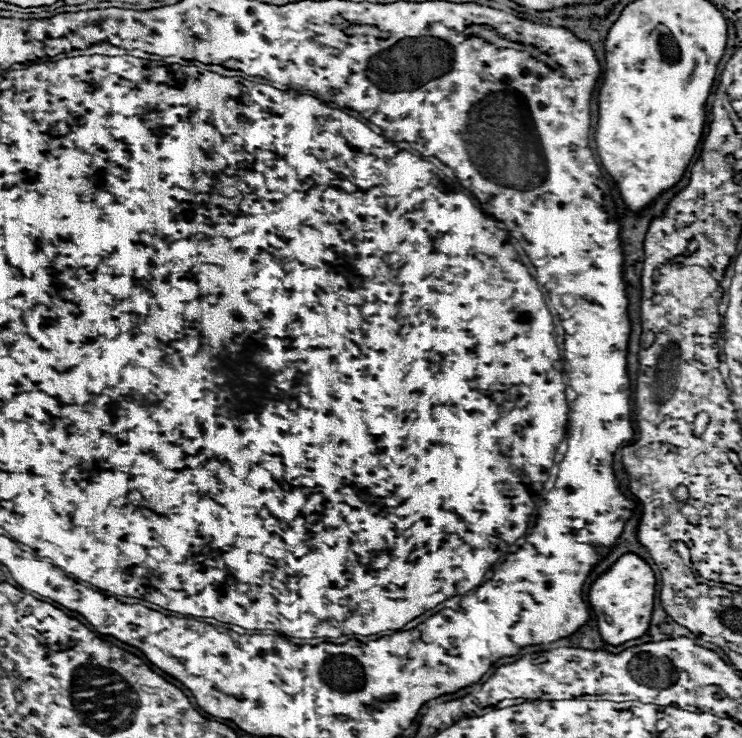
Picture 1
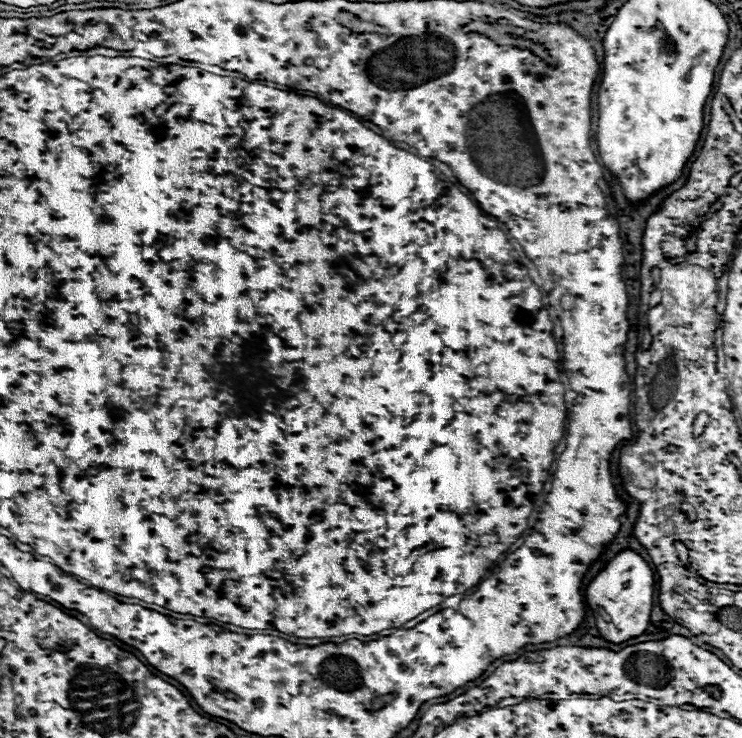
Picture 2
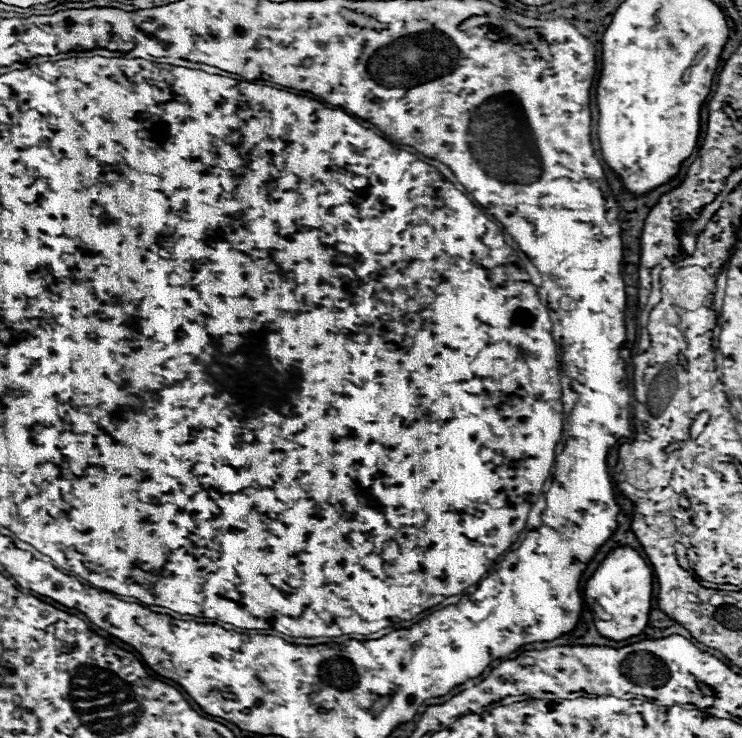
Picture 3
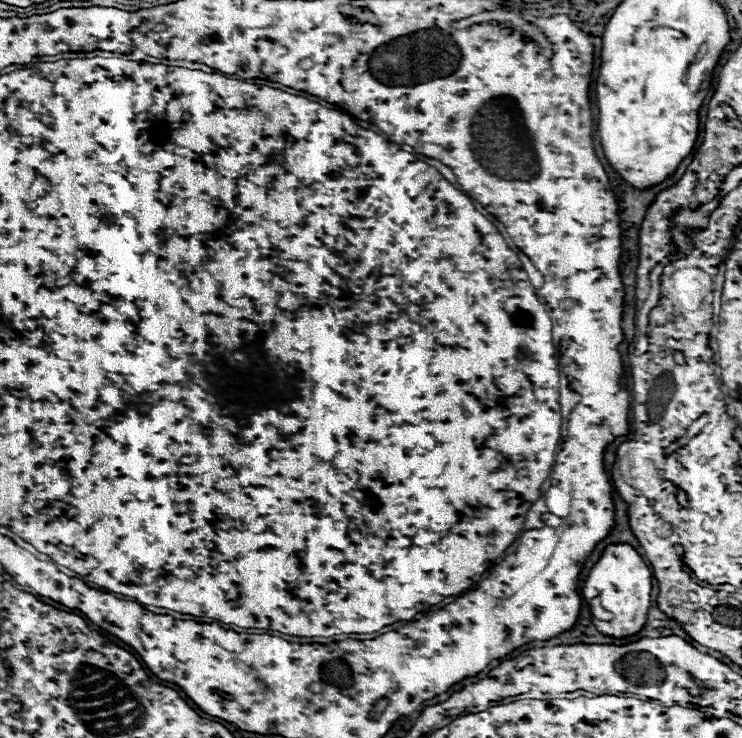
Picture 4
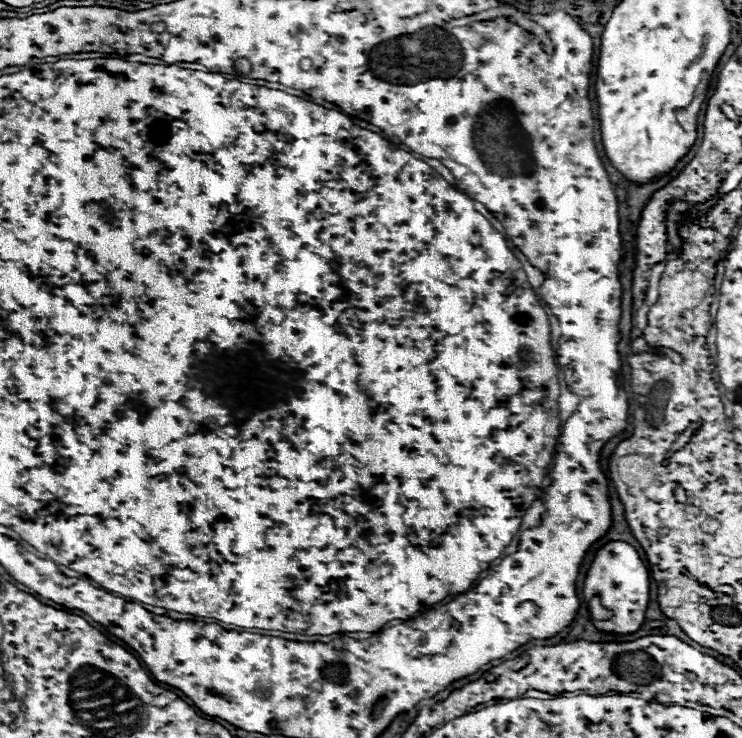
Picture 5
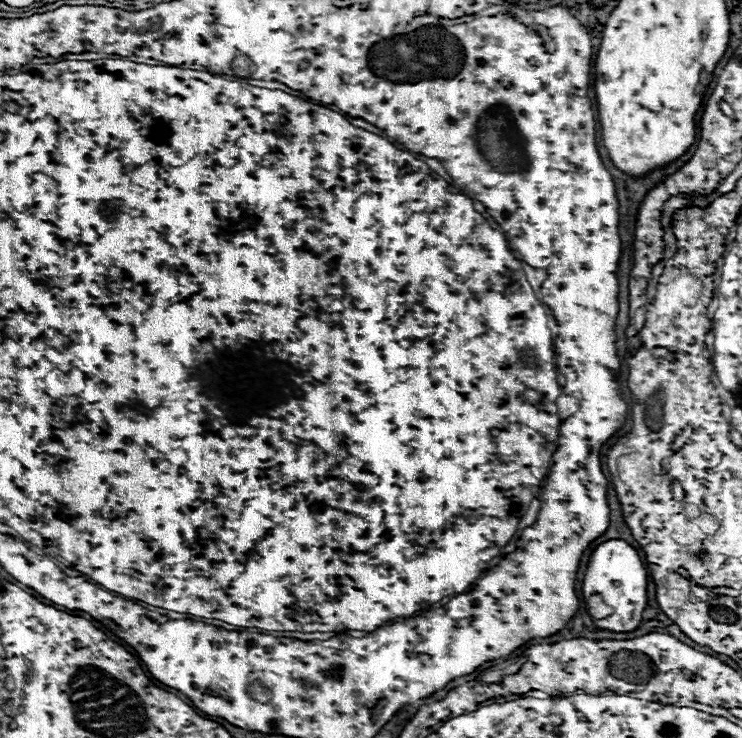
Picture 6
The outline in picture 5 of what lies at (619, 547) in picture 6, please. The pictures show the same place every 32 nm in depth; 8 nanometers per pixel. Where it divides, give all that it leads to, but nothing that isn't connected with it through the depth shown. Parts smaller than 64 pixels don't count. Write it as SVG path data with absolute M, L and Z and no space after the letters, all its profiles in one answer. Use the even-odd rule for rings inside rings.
M608 542L596 552L596 558L586 574L584 588L582 588L584 598L600 596L602 604L614 612L610 620L604 622L594 622L594 626L600 632L608 634L632 634L640 630L644 624L644 614L650 602L650 570L642 562L640 554L626 542Z

